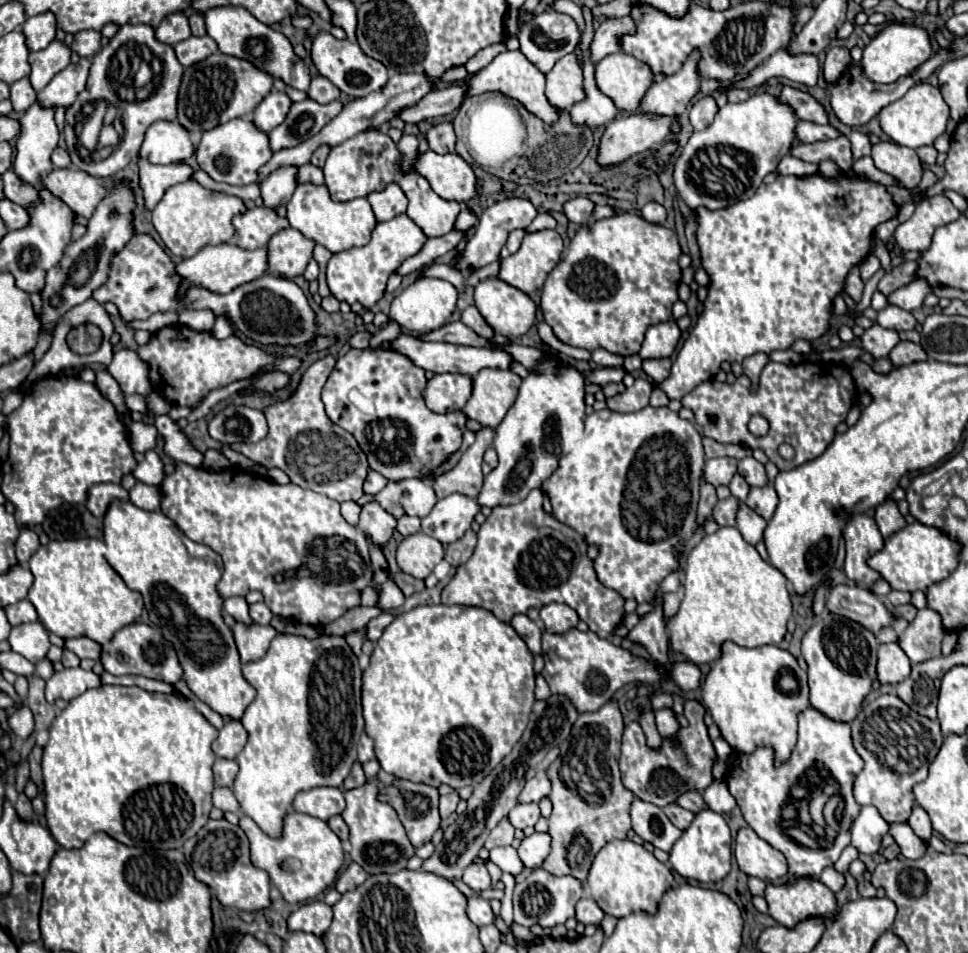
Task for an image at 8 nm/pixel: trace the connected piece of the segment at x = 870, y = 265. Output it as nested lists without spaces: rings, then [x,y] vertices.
[[[870,255],[870,257],[860,265],[860,275],[862,275],[864,281],[868,281],[878,269],[880,269],[880,261],[878,261],[878,257],[876,257],[876,255]]]

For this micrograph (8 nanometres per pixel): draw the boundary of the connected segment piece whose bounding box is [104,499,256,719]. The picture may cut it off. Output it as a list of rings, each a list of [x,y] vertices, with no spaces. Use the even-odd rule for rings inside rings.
[[[114,499],[104,515],[104,541],[110,567],[130,589],[142,593],[152,625],[174,645],[194,695],[222,717],[240,719],[256,689],[244,679],[232,631],[222,621],[222,599],[216,591],[222,559],[210,547],[190,541],[164,513],[144,511],[120,499]]]

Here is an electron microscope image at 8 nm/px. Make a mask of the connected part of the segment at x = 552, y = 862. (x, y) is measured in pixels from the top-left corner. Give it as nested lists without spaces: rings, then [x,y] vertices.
[[[608,701],[604,707],[600,707],[594,713],[582,713],[576,723],[572,725],[572,733],[568,741],[560,745],[560,755],[556,761],[548,767],[548,777],[552,783],[552,793],[548,795],[552,801],[552,815],[550,815],[550,827],[548,833],[552,837],[552,851],[544,861],[544,869],[552,875],[574,875],[582,883],[586,881],[588,869],[592,865],[592,859],[596,853],[612,839],[624,839],[630,829],[630,803],[634,795],[622,785],[618,759],[620,759],[620,745],[622,745],[622,715],[618,711],[616,701]]]

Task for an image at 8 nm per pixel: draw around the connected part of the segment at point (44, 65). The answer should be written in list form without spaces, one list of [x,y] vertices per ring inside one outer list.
[[[54,39],[46,49],[42,51],[30,51],[30,83],[36,89],[36,93],[40,93],[40,89],[44,89],[44,85],[48,85],[48,81],[52,81],[52,77],[56,73],[60,73],[64,67],[70,65],[70,55],[72,49],[64,43]]]

